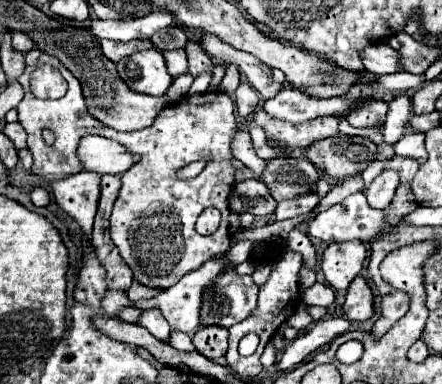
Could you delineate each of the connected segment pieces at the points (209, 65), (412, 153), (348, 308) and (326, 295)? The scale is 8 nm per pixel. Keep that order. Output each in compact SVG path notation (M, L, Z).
M190 40L186 44L186 54L188 54L188 66L190 66L190 74L196 78L202 72L214 72L216 64L212 62L212 58L202 50L202 46L198 46L198 40Z
M412 132L412 134L404 134L396 144L392 144L394 152L398 156L406 156L412 158L416 162L424 162L426 156L426 148L424 148L424 134L422 132Z
M362 276L354 278L354 282L348 286L348 294L346 294L346 302L344 302L344 314L350 322L360 324L366 322L372 316L372 290L366 284L366 280Z
M316 282L312 284L310 288L306 288L302 292L302 298L304 302L312 304L312 306L332 306L334 304L334 290L328 286L328 284L322 284L322 282Z

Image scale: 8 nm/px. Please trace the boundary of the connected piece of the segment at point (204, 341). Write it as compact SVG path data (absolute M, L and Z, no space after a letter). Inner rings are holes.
M200 326L192 336L192 342L200 354L216 360L228 350L228 330L220 326Z

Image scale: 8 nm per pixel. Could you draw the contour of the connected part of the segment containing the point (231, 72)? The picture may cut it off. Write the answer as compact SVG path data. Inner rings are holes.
M228 66L226 68L226 76L224 76L222 84L220 84L220 90L234 100L234 92L236 92L238 84L240 84L240 72L234 66Z

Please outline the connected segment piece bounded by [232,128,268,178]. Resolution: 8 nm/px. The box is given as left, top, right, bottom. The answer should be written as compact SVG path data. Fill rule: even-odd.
M240 128L240 130L236 132L232 152L234 152L234 156L236 156L246 168L250 168L250 170L254 172L254 176L262 178L262 174L264 174L268 162L256 156L256 152L254 152L254 148L252 148L252 142L250 142L250 134L246 132L246 128Z

